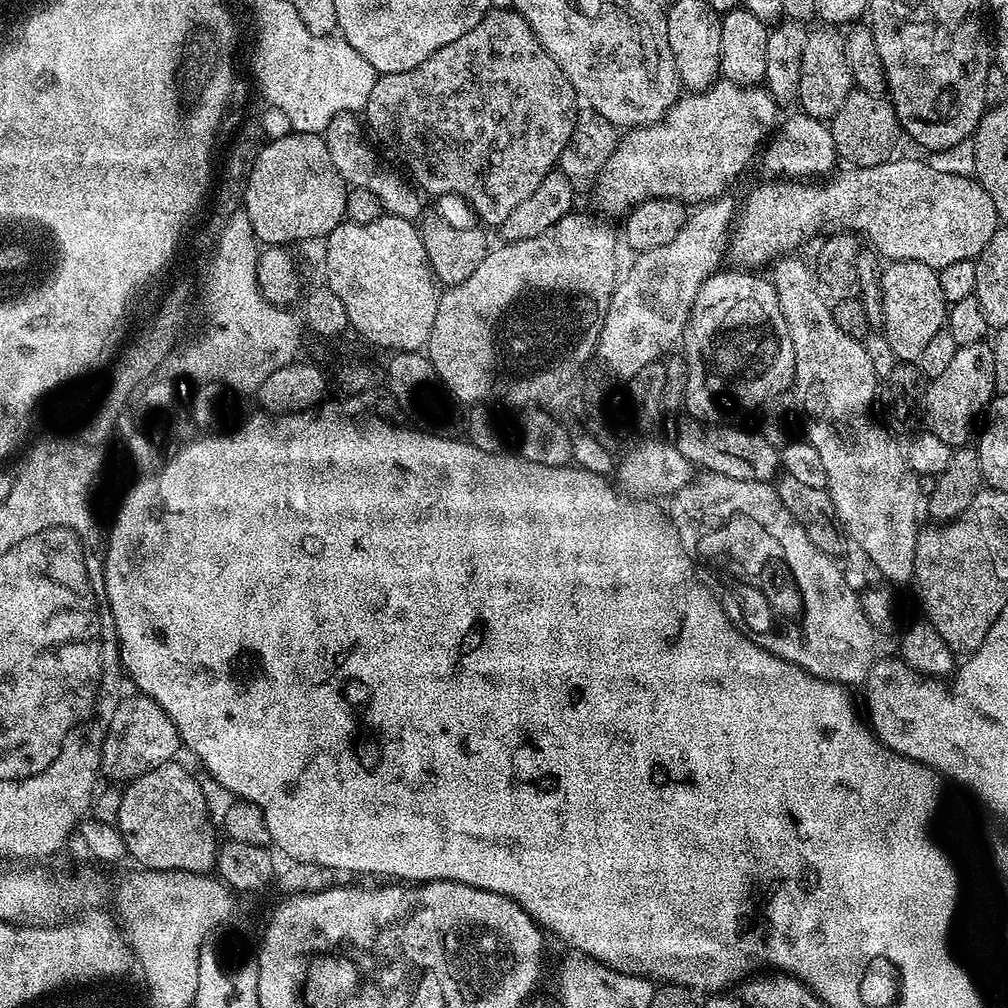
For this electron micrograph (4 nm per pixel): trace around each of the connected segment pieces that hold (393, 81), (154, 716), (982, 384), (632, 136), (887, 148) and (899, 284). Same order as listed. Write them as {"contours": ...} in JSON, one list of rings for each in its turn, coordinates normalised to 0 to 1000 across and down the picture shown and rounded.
{"contours":[[[[502,7],[485,10],[478,18],[478,22],[474,22],[474,26],[470,26],[470,30],[462,30],[462,34],[458,34],[458,38],[452,39],[451,42],[446,42],[446,46],[438,46],[438,50],[431,50],[431,54],[427,54],[427,58],[423,58],[423,62],[419,62],[419,65],[411,65],[411,69],[399,69],[395,73],[374,74],[371,89],[367,89],[367,97],[363,97],[359,115],[361,119],[365,118],[364,126],[369,126],[397,154],[398,161],[405,166],[404,174],[409,179],[413,178],[412,182],[421,190],[425,189],[426,195],[454,192],[458,196],[462,196],[462,200],[470,208],[473,219],[477,223],[485,222],[488,228],[492,228],[502,220],[502,216],[506,216],[506,211],[521,196],[526,196],[526,192],[530,192],[530,188],[534,188],[538,177],[542,177],[542,173],[555,164],[558,149],[562,149],[562,145],[569,133],[572,110],[573,96],[569,85],[562,77],[558,65],[554,65],[554,62],[550,62],[550,58],[538,46],[538,42],[522,22],[522,18],[518,18],[515,12],[507,7]]],[[[131,688],[131,691],[120,693],[118,700],[113,704],[113,712],[109,712],[109,720],[105,724],[105,732],[101,740],[99,749],[99,761],[102,769],[108,770],[111,774],[123,774],[130,776],[141,768],[153,764],[157,760],[168,757],[175,745],[180,745],[181,739],[179,729],[173,720],[173,716],[157,700],[157,696],[150,694],[148,690],[142,688]]],[[[973,339],[962,343],[949,344],[942,363],[935,371],[924,374],[917,386],[915,409],[917,405],[916,424],[927,435],[935,435],[945,446],[957,443],[965,436],[964,420],[979,406],[984,394],[989,392],[986,375],[986,351],[983,340]]],[[[714,77],[710,82],[705,83],[699,91],[688,91],[676,94],[671,100],[670,105],[664,107],[659,118],[652,119],[650,123],[636,123],[633,127],[624,127],[614,136],[609,153],[605,153],[605,161],[597,165],[597,169],[591,174],[589,182],[586,184],[587,202],[592,206],[594,213],[599,216],[608,216],[607,214],[618,215],[627,209],[631,203],[636,202],[638,198],[669,198],[679,204],[693,204],[700,198],[709,198],[723,189],[722,183],[730,179],[730,174],[737,172],[741,168],[746,155],[746,148],[750,145],[750,140],[755,139],[757,133],[761,133],[764,125],[772,120],[772,100],[769,95],[762,91],[761,86],[748,83],[732,84],[723,79]]],[[[847,89],[841,94],[839,101],[835,101],[829,114],[824,116],[823,126],[827,139],[833,144],[841,161],[851,162],[857,167],[871,165],[886,158],[889,138],[894,138],[895,135],[884,98],[854,89]]],[[[890,258],[880,265],[881,267],[876,267],[871,278],[877,309],[875,330],[881,336],[881,345],[889,352],[890,358],[909,359],[912,358],[916,345],[926,337],[927,331],[931,331],[938,321],[938,299],[933,283],[933,272],[930,267],[906,258]]]]}

